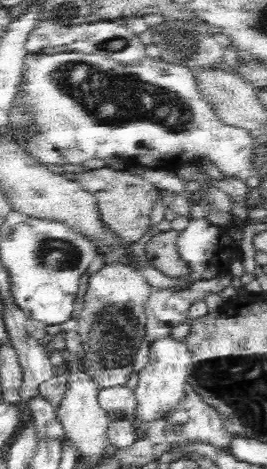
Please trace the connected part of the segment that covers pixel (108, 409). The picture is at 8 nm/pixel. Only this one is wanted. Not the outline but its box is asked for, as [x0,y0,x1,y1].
[98,385,137,421]

